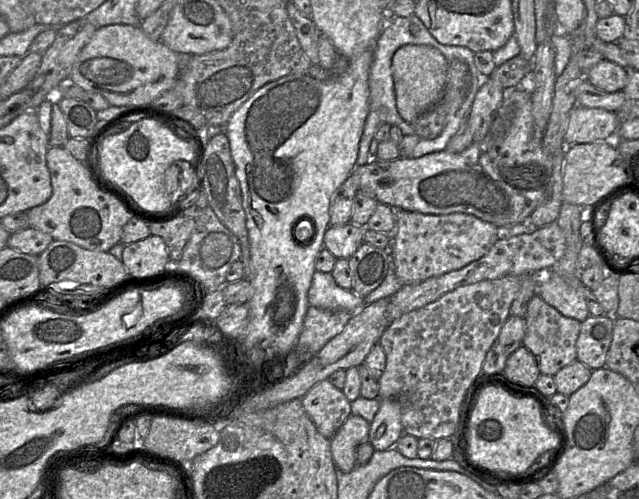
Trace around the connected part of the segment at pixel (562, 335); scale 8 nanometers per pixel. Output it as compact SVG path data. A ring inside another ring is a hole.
M537 294L529 301L524 319L526 329L522 345L534 355L541 374L553 376L561 368L577 360L576 340L580 331L580 321L562 315Z

